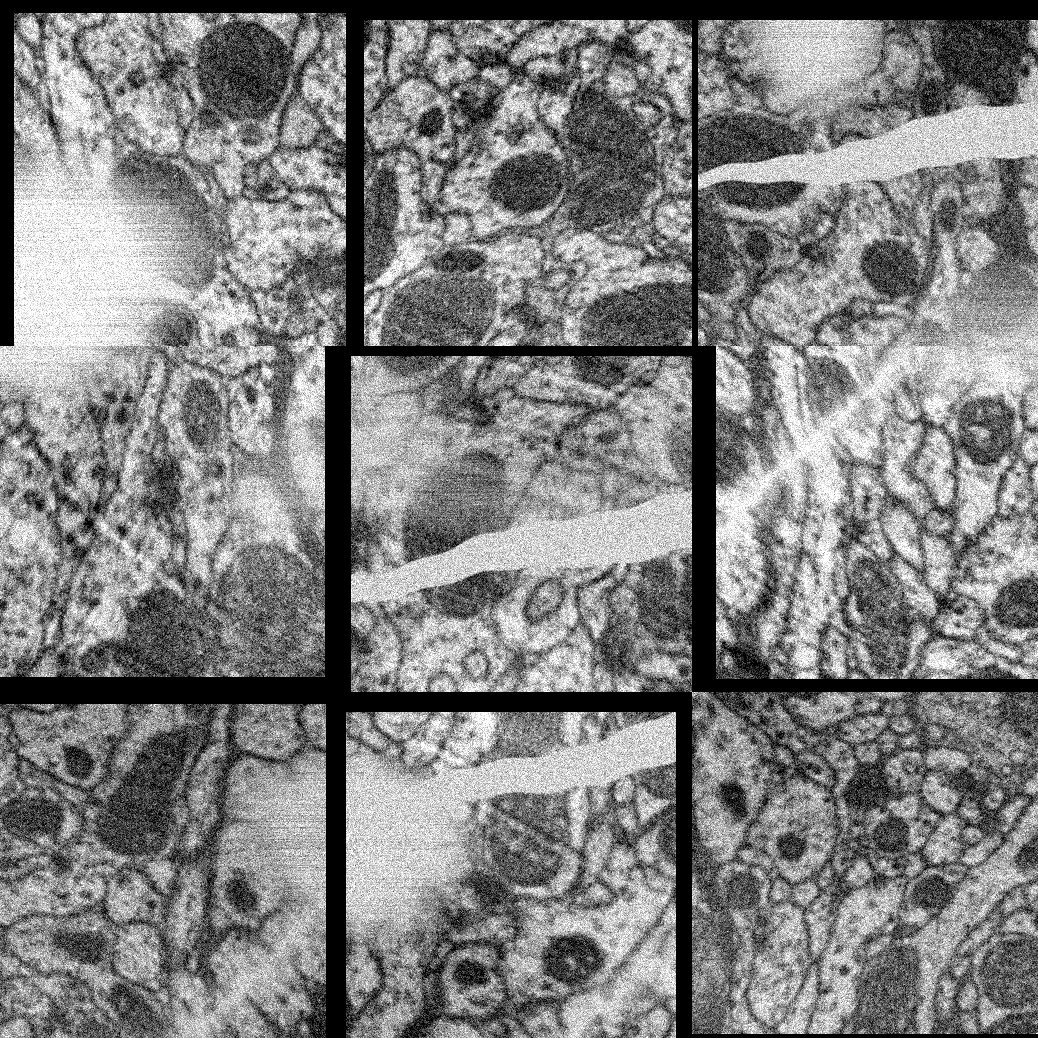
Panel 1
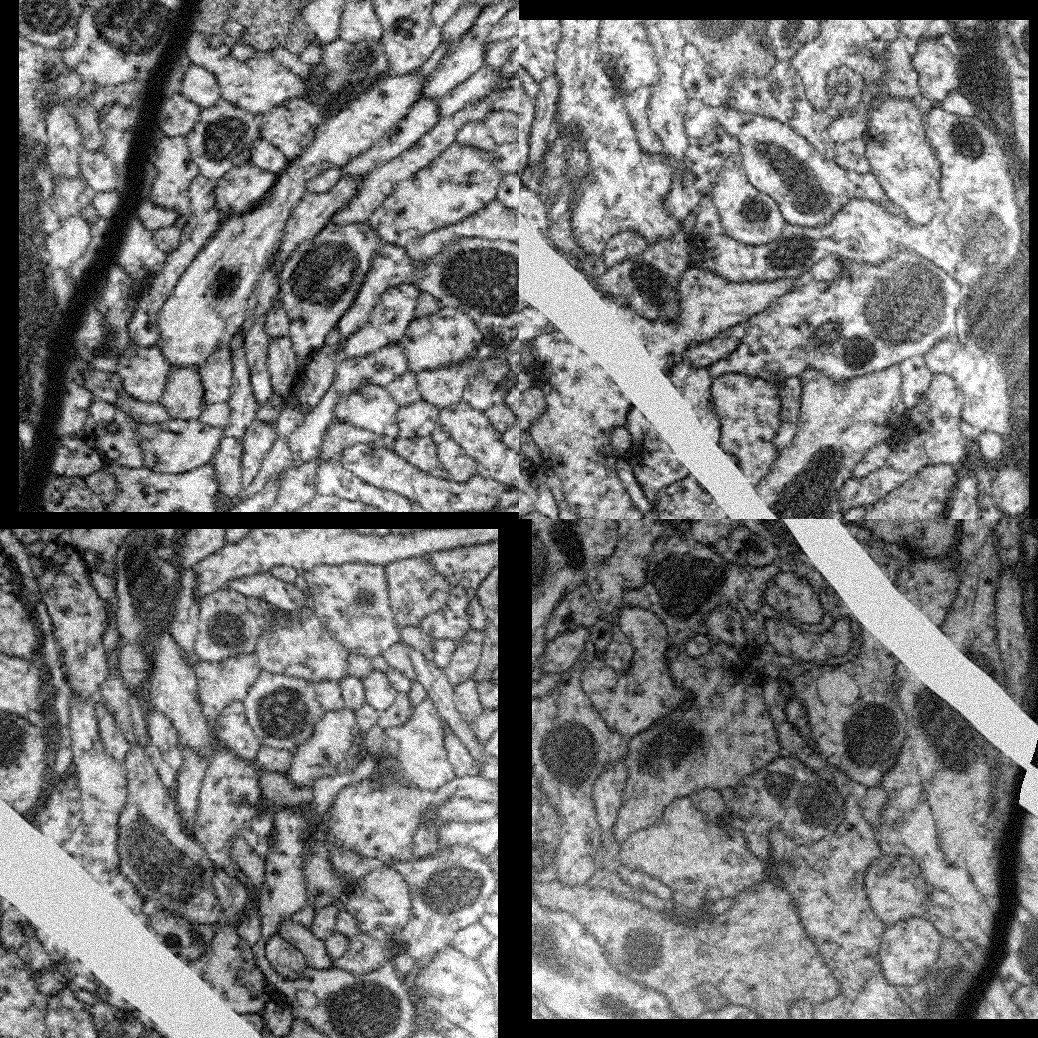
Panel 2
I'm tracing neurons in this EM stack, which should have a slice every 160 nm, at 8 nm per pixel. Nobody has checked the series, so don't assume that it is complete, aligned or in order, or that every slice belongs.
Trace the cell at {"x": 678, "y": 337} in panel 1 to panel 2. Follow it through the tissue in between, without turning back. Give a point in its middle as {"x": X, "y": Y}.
{"x": 588, "y": 386}

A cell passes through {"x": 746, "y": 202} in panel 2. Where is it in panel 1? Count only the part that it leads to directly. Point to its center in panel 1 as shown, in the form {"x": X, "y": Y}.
{"x": 16, "y": 557}

